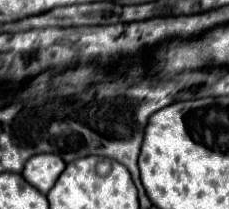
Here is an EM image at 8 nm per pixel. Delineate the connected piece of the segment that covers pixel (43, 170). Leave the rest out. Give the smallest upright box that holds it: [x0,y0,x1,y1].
[23,153,65,193]

